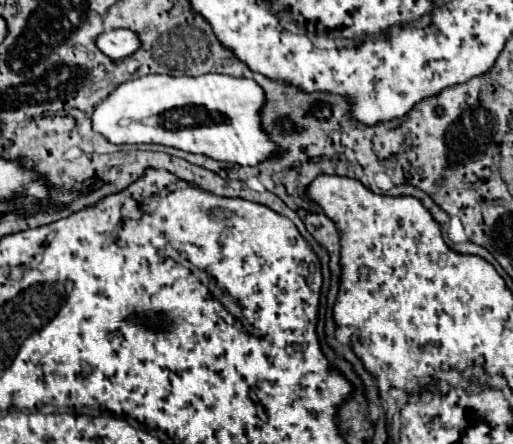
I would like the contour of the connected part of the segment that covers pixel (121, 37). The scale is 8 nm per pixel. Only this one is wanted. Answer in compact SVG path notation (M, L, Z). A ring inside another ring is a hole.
M112 29L98 37L98 47L110 59L126 59L140 49L140 39L130 29Z

